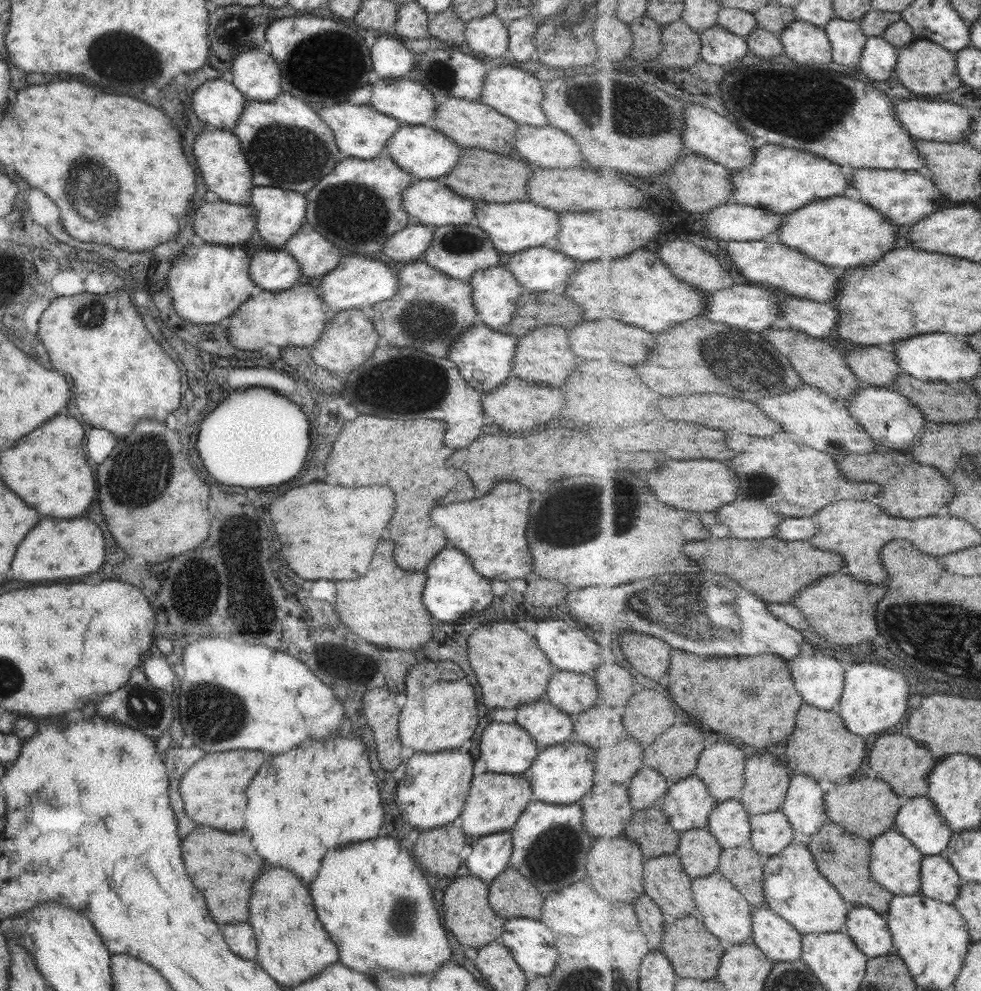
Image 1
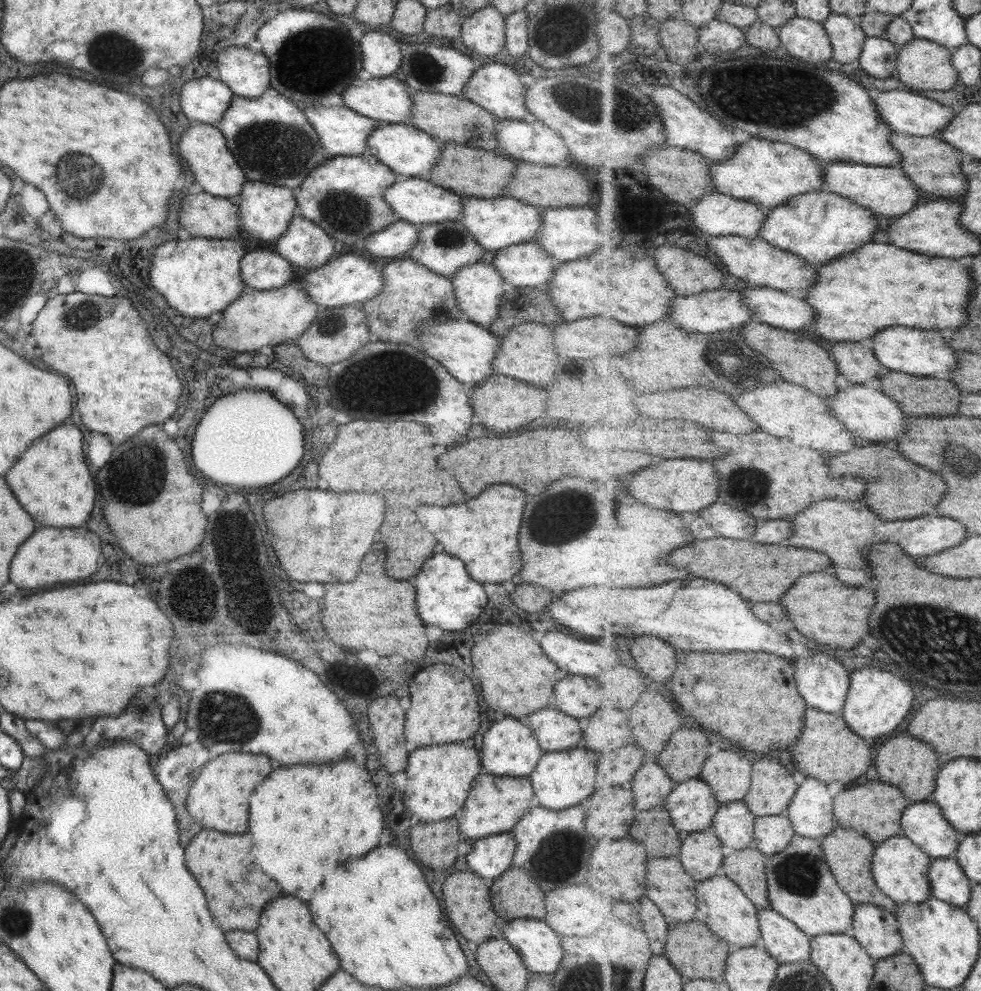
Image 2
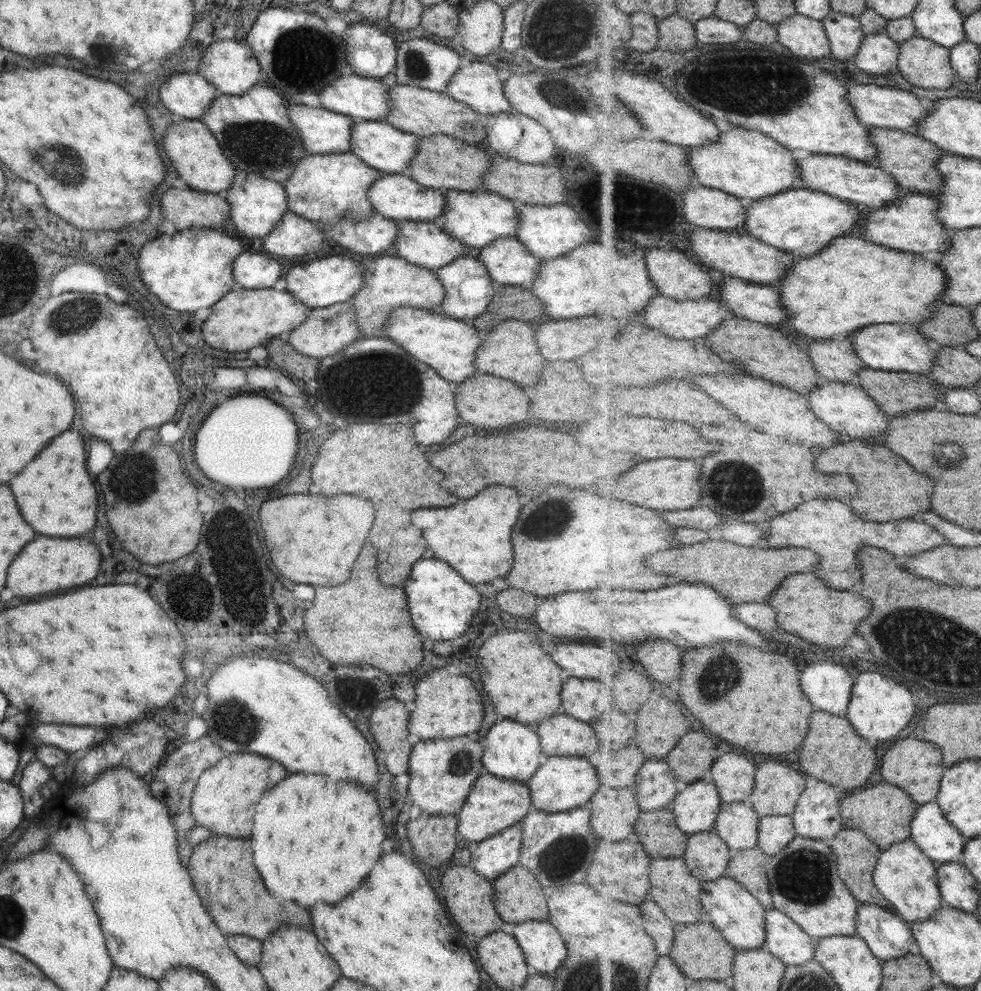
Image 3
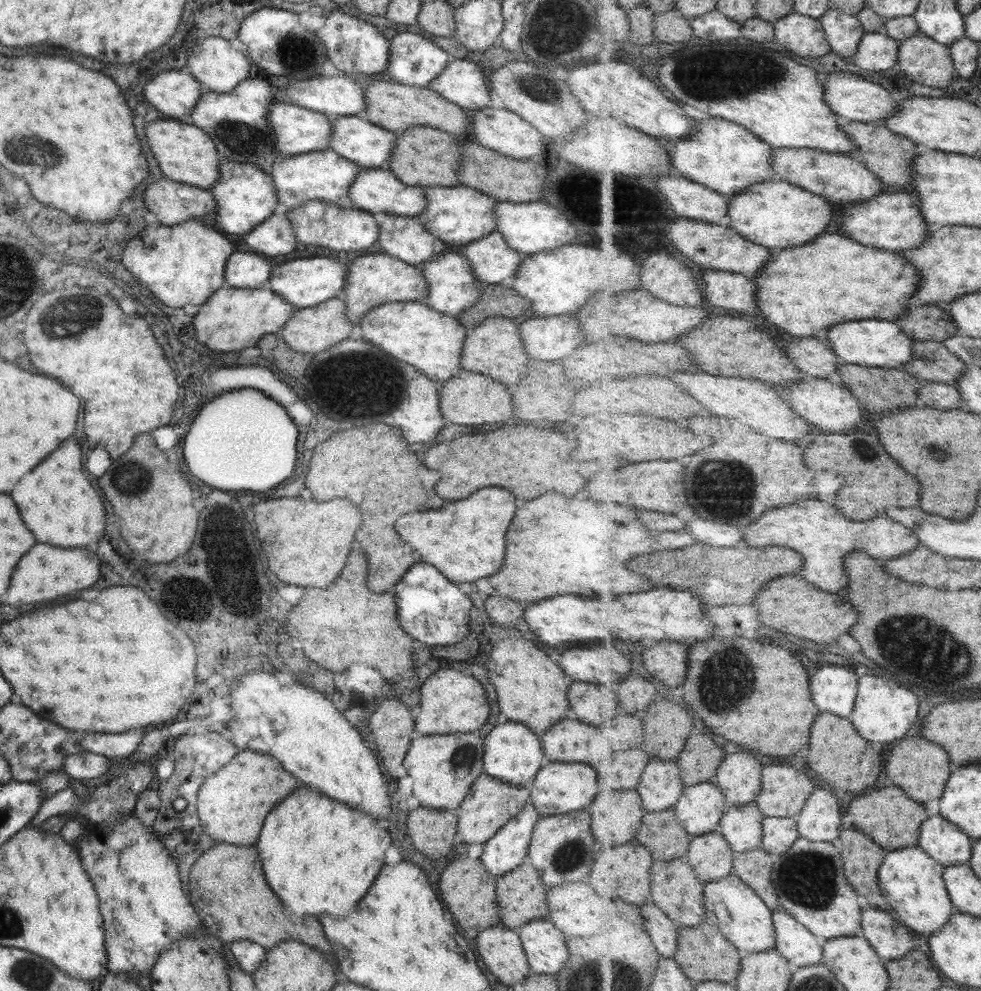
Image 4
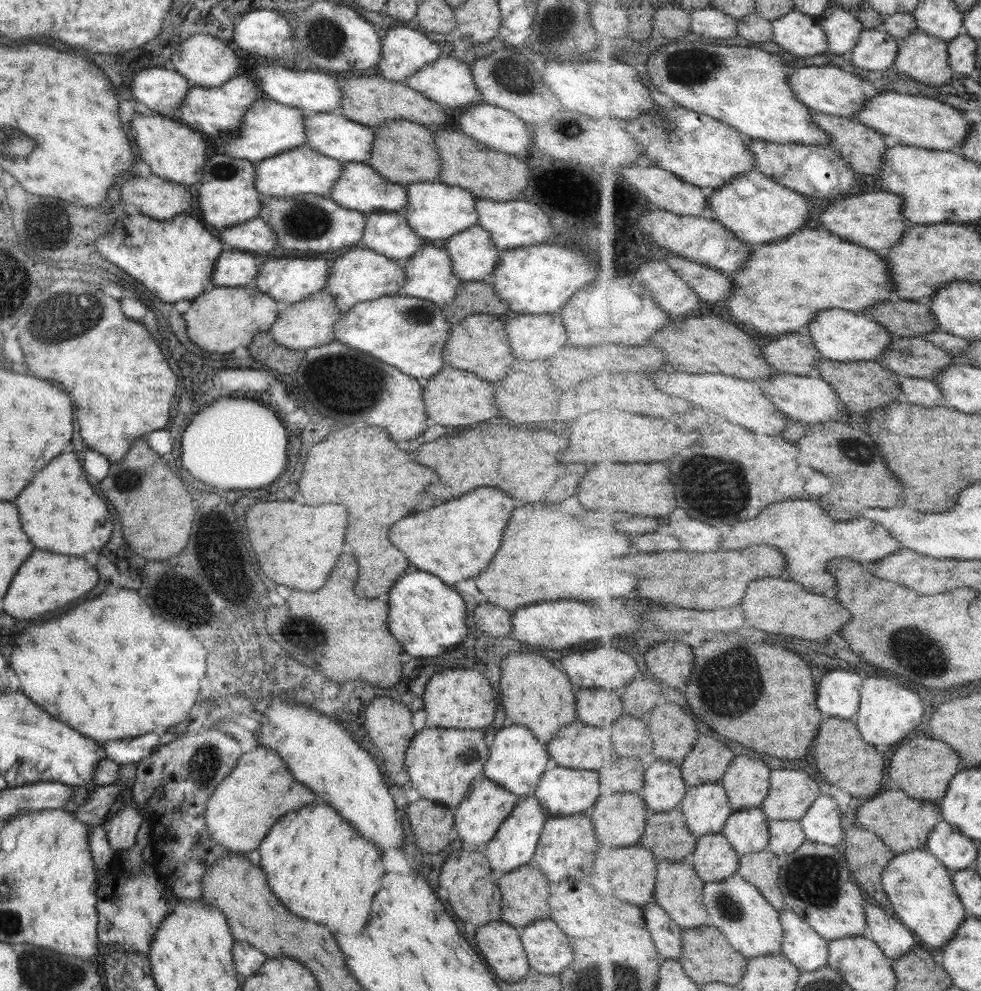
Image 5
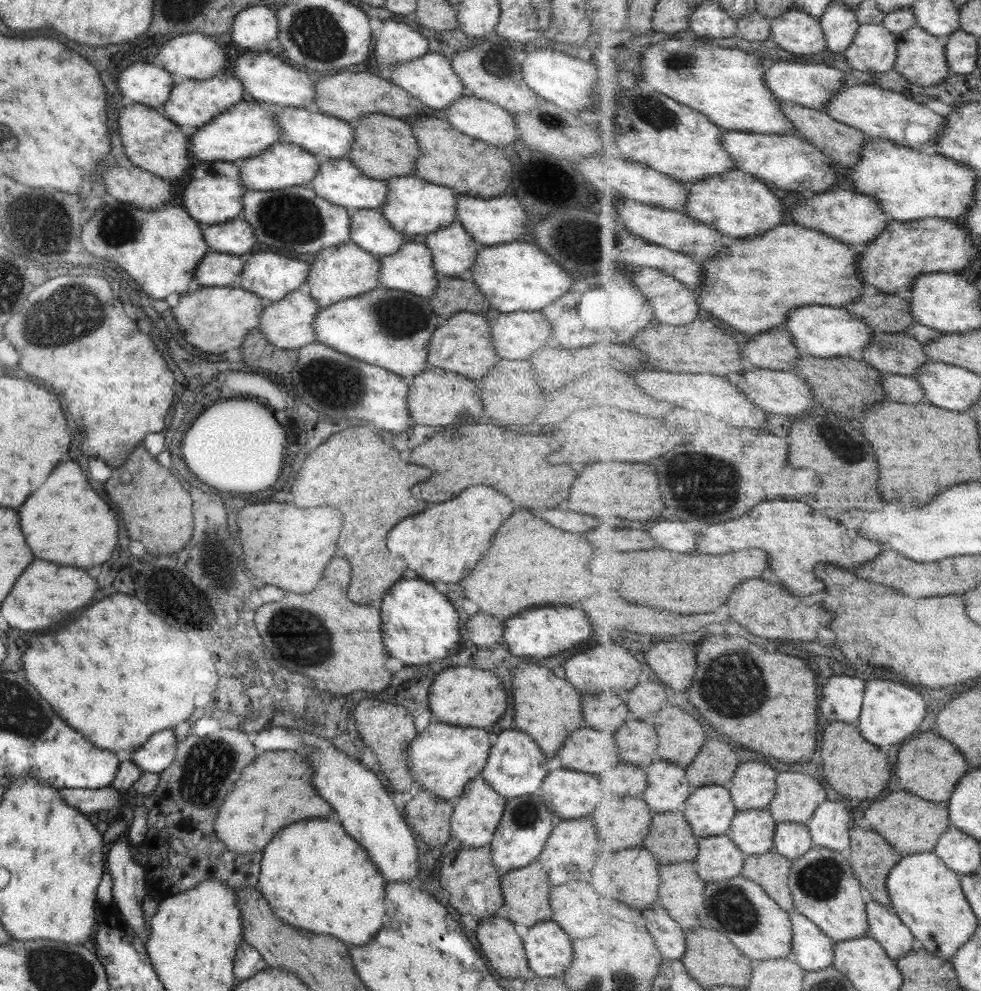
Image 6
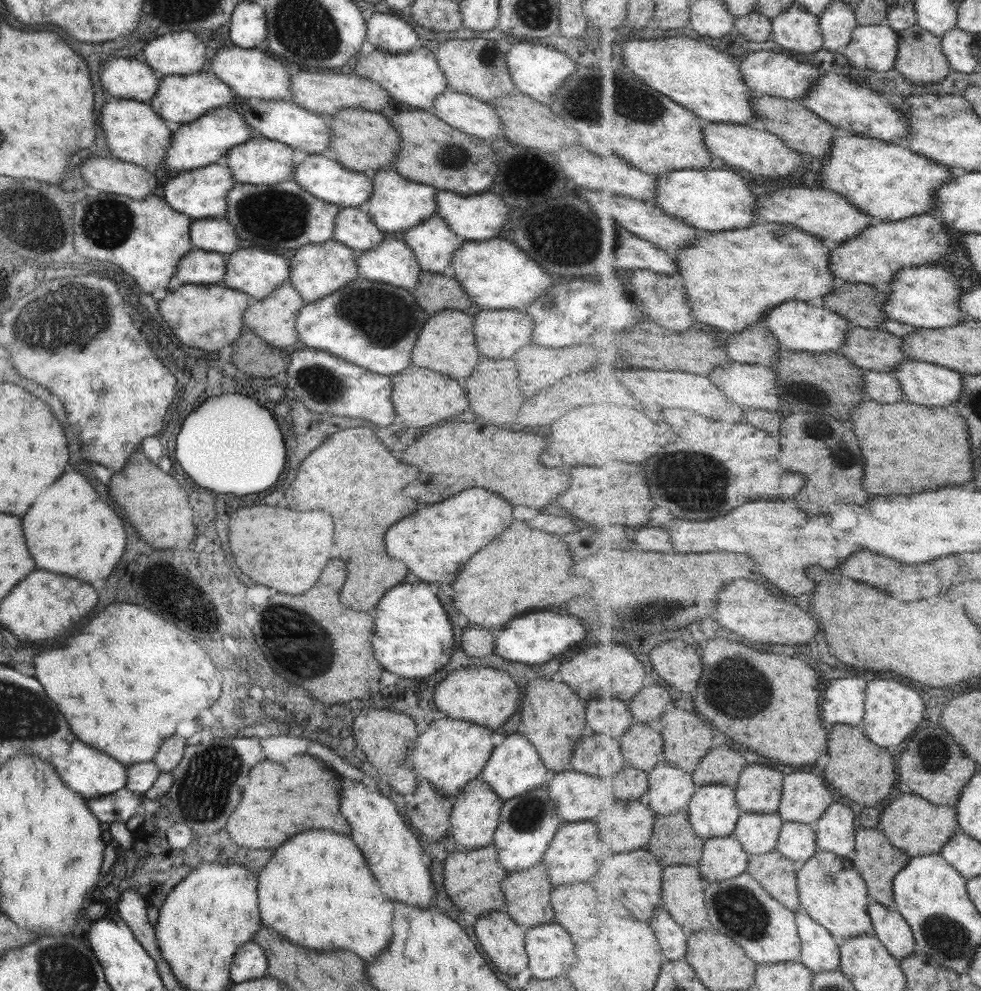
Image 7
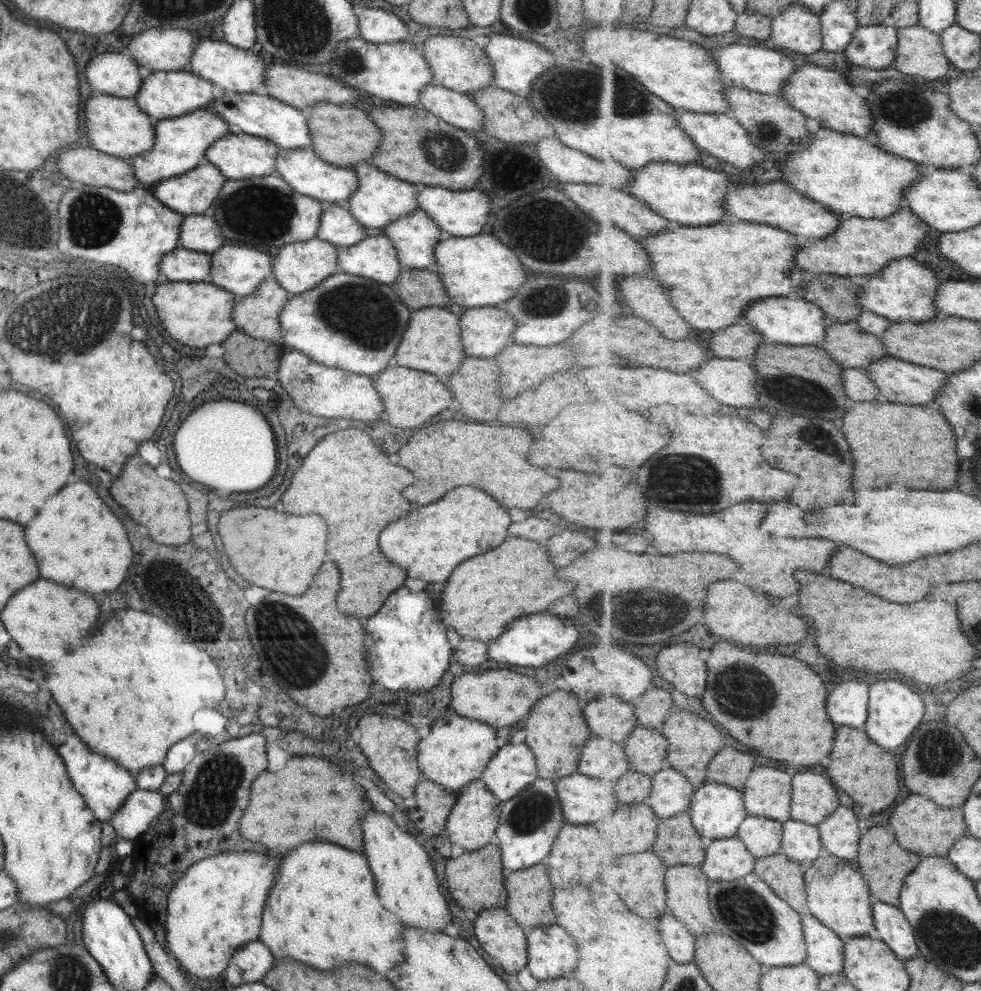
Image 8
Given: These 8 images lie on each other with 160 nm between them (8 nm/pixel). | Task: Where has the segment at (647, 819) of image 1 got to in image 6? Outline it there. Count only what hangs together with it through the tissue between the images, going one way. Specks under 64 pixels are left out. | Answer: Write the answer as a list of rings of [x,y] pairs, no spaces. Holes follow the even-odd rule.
[[[655,813],[650,832],[645,840],[645,848],[649,848],[661,864],[695,861],[700,851],[699,839],[683,814]]]

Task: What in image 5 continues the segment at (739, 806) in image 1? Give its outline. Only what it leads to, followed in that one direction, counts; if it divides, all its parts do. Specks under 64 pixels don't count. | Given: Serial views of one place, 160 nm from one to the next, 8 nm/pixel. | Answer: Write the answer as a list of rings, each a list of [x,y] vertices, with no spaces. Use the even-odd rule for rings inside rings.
[[[762,807],[735,810],[726,820],[721,834],[731,841],[741,855],[768,850],[769,818]]]

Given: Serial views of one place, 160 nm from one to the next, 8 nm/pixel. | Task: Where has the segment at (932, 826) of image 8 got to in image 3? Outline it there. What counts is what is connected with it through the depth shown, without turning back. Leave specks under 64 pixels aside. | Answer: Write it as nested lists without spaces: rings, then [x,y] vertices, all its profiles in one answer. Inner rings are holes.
[[[879,784],[875,788],[863,790],[855,796],[843,800],[845,824],[851,828],[863,828],[866,835],[882,850],[888,849],[892,844],[900,843],[912,836],[912,820],[919,804],[913,802],[909,794],[893,784]],[[863,798],[867,798],[863,802]]]

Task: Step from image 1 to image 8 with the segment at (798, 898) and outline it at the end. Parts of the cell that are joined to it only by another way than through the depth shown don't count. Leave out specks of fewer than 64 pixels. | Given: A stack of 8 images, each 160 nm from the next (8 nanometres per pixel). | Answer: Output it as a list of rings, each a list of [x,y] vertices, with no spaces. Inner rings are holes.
[[[824,848],[820,857],[806,870],[804,877],[810,913],[823,924],[832,928],[845,941],[851,937],[880,939],[872,907],[872,890],[855,862],[835,856]]]

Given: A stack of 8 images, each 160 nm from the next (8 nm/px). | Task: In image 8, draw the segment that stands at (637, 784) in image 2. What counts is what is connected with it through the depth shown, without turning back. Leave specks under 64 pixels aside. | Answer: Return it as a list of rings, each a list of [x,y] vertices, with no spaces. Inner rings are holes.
[[[668,765],[652,776],[653,788],[647,804],[665,819],[689,811],[696,786],[684,773]]]

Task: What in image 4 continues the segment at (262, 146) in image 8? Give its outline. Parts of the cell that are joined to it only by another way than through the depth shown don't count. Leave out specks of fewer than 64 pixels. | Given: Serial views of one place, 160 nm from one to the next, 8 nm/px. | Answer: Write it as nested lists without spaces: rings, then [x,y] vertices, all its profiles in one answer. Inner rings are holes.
[[[325,148],[322,151],[287,156],[279,162],[273,162],[269,165],[267,174],[272,178],[278,204],[283,207],[297,208],[310,200],[349,207],[352,203],[347,193],[360,169],[354,162],[349,162],[333,150]]]

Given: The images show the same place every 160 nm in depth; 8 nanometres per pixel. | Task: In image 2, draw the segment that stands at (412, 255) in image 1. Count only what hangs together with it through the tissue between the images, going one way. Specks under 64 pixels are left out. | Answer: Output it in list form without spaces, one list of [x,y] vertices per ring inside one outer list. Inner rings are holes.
[[[401,219],[394,220],[389,226],[364,238],[363,246],[381,258],[406,258],[417,242],[417,226]]]

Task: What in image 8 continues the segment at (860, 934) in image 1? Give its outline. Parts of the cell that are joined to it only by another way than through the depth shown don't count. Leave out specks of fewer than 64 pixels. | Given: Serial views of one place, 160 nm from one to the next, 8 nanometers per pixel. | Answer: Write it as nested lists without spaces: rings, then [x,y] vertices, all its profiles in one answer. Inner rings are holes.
[[[874,900],[874,919],[880,939],[885,941],[901,960],[919,956],[920,948],[915,942],[913,925],[900,907]]]

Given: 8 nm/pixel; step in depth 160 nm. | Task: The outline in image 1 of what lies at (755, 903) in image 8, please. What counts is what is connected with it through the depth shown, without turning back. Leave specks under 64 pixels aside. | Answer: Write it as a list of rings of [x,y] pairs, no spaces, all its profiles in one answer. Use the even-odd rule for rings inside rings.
[[[715,872],[704,877],[694,877],[692,889],[693,894],[697,896],[696,908],[702,916],[702,921],[717,938],[720,938],[726,945],[752,943],[751,939],[754,934],[752,912],[754,907],[729,877],[721,872]]]

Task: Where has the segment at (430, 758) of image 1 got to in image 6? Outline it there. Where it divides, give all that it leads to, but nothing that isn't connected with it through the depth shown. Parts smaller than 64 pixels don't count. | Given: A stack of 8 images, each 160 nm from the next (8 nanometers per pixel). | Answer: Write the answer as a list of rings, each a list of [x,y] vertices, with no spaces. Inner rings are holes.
[[[429,724],[423,732],[416,733],[415,738],[417,740],[413,740],[406,750],[409,774],[423,789],[427,788],[427,791],[447,801],[455,801],[467,782],[479,776],[491,746],[485,730],[445,724]]]

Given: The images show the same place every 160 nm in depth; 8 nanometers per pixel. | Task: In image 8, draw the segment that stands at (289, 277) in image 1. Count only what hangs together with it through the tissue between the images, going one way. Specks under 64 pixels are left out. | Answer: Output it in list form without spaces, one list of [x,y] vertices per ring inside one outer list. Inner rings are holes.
[[[177,247],[162,256],[159,270],[167,281],[197,283],[207,281],[209,262],[210,256],[207,253]]]

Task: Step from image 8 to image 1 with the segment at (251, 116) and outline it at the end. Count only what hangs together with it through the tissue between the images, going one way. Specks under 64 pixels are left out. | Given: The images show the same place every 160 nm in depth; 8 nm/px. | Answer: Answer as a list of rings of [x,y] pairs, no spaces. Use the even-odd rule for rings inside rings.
[[[401,124],[399,129],[389,137],[384,155],[389,157],[399,168],[412,174],[418,180],[440,180],[455,168],[458,163],[459,148],[441,132],[424,125]]]

